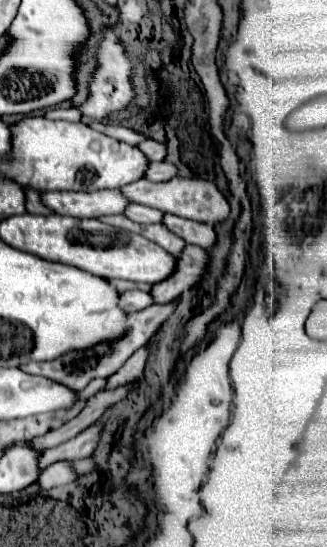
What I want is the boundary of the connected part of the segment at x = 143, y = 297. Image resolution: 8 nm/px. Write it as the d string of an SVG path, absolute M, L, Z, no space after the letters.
M124 291L120 301L126 311L142 311L144 307L154 305L154 299L148 291Z

